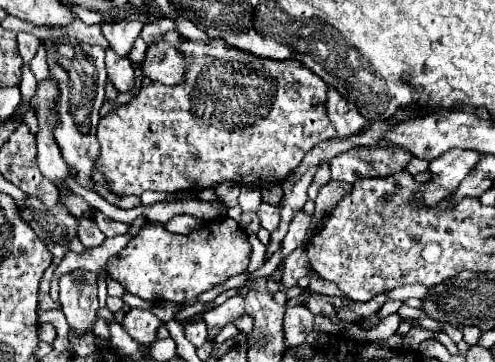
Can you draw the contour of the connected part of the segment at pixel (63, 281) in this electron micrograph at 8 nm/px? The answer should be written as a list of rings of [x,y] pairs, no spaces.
[[[77,269],[59,279],[59,303],[73,335],[91,333],[99,309],[97,275],[91,273],[83,275],[83,273],[85,271]]]

